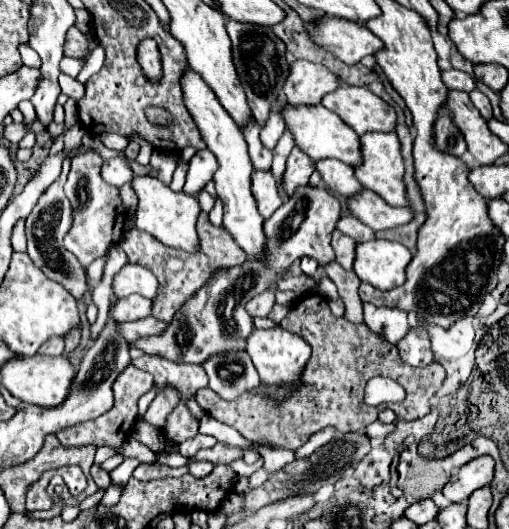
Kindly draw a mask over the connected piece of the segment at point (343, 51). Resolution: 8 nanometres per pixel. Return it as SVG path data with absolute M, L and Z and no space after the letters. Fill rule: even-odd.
M324 16L308 28L314 42L346 64L358 64L364 56L374 56L384 48L382 40L364 24L352 24L340 18Z

